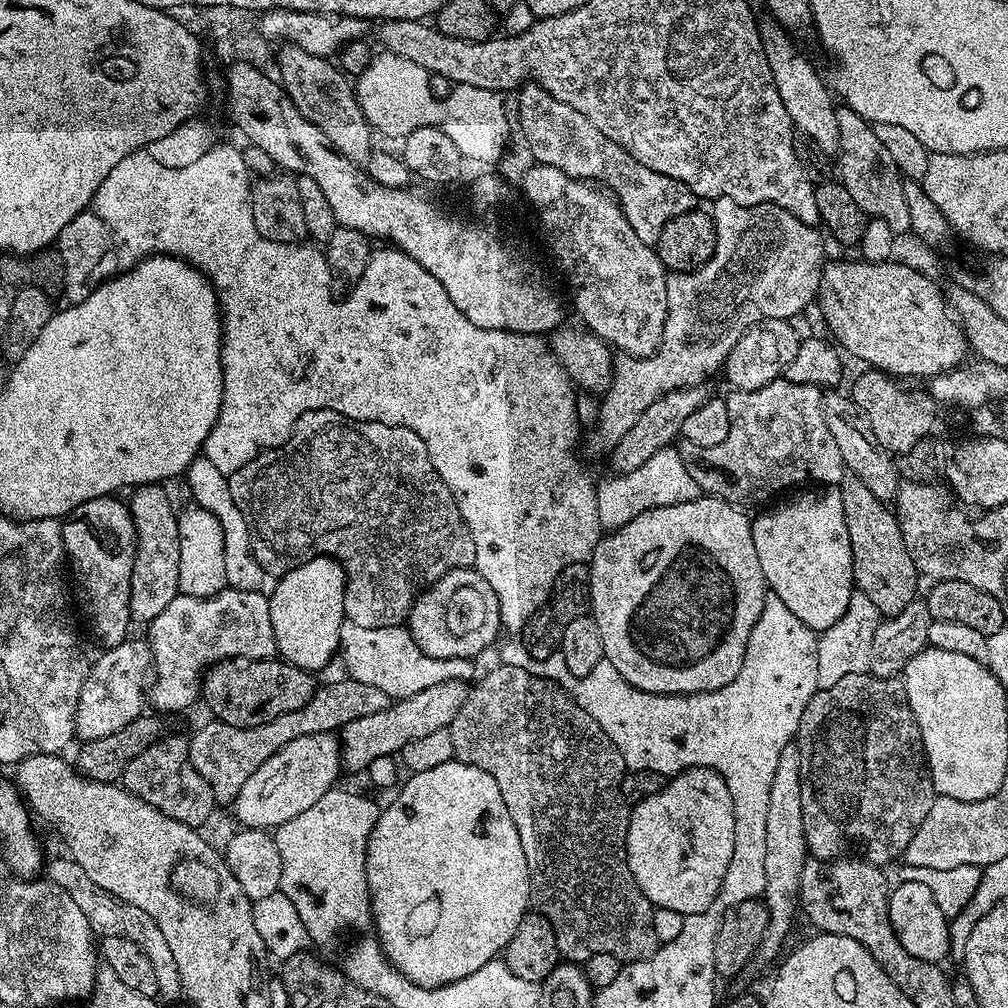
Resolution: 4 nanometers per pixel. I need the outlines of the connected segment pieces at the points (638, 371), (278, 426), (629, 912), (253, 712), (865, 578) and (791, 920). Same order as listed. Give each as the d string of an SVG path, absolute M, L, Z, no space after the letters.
M730 200L724 207L728 208L720 208L717 212L714 212L716 249L712 257L701 268L695 268L693 272L674 272L668 276L666 282L668 313L662 330L660 349L653 356L643 358L623 354L615 357L612 365L612 381L606 391L599 397L600 417L596 420L596 440L604 447L604 450L611 450L623 438L626 430L630 430L630 426L634 426L634 422L638 422L638 417L646 411L646 406L650 406L650 402L658 402L658 398L662 398L679 388L693 388L695 384L704 384L707 381L707 376L712 376L715 372L717 375L721 371L724 359L730 354L730 350L734 350L738 338L742 338L742 334L746 334L746 330L750 330L759 320L792 320L796 318L796 315L799 317L805 311L805 308L817 299L820 291L820 273L824 271L826 257L824 257L824 244L820 241L821 233L813 225L798 222L798 218L794 218L794 214L790 214L773 204L739 204Z
M217 143L209 152L202 154L198 162L181 168L171 168L154 162L154 158L150 158L147 150L126 154L126 158L122 158L122 162L118 162L118 166L114 166L110 174L106 174L106 182L98 186L91 207L98 214L98 218L106 222L114 238L116 262L121 269L131 268L137 260L143 260L146 256L177 256L178 259L185 260L193 268L198 269L212 283L212 289L216 291L216 300L220 304L220 365L224 375L224 393L220 413L206 438L202 455L228 477L230 495L238 510L242 512L252 539L254 558L258 558L258 562L262 562L262 566L266 566L270 574L282 577L290 570L319 556L328 556L342 565L346 619L340 631L339 651L342 656L344 652L344 668L348 671L345 673L358 682L366 682L370 686L378 686L378 690L386 690L389 701L404 700L410 694L430 690L430 686L438 686L440 682L451 680L466 682L471 679L469 678L473 666L471 661L430 658L422 654L422 650L418 650L407 627L401 626L407 621L408 611L412 609L416 597L425 588L438 582L442 574L474 565L476 571L482 574L482 578L486 578L486 582L494 586L503 631L520 634L523 633L529 618L544 605L558 574L568 565L591 561L604 530L609 532L620 529L646 510L696 500L700 495L697 483L686 470L679 451L672 446L654 454L637 470L625 472L620 477L614 474L608 475L609 477L602 479L595 488L593 482L580 468L574 454L576 444L576 396L572 393L574 385L559 360L552 355L549 345L545 341L543 344L540 336L523 336L520 332L486 330L482 326L474 326L474 322L470 322L470 318L466 318L466 314L462 314L462 310L458 310L458 306L450 302L450 294L442 290L442 282L438 282L434 274L430 274L421 264L414 262L414 258L410 258L400 249L391 246L377 247L366 262L362 278L355 281L353 288L356 289L345 300L335 300L332 297L332 284L334 285L332 267L322 262L321 249L319 252L316 249L319 247L315 243L274 242L261 236L260 231L254 226L250 173L244 161L244 153L239 147L236 149L232 144Z
M500 664L469 689L462 710L458 710L454 722L449 724L447 729L450 738L454 738L455 759L470 766L478 766L478 770L486 770L486 774L490 774L490 778L498 782L498 790L502 790L502 802L506 802L506 810L510 810L510 822L514 822L514 830L518 830L518 838L522 838L522 854L526 854L526 866L530 874L531 907L541 916L545 916L550 926L554 926L554 938L558 942L561 957L565 961L583 966L590 958L594 958L594 954L614 954L614 958L621 962L641 960L654 955L661 945L660 939L654 934L654 906L650 898L642 894L638 882L634 882L634 874L630 874L626 854L630 805L620 789L626 771L624 759L610 742L602 726L598 726L598 722L594 722L594 718L590 718L590 714L586 714L586 710L582 710L582 706L578 706L559 683L537 676L528 666L519 668L516 664Z
M283 658L270 660L221 660L204 673L202 700L208 703L221 724L239 728L257 728L290 710L298 710L314 698L317 677Z
M845 475L838 486L842 494L842 514L846 514L846 534L850 534L850 550L852 551L852 578L855 587L878 606L881 617L887 618L906 610L910 602L917 599L916 580L918 573L910 554L906 550L904 535L900 529L900 521L893 509L885 501L874 498L874 494L856 476Z
M791 742L782 750L782 758L778 758L778 770L774 770L774 786L770 786L770 807L766 813L766 890L762 897L768 911L768 922L766 934L762 936L762 942L752 956L753 965L764 968L767 964L777 963L781 955L780 947L787 942L800 912L800 887L808 860L810 861L810 853L804 837L802 814L800 752L795 743Z

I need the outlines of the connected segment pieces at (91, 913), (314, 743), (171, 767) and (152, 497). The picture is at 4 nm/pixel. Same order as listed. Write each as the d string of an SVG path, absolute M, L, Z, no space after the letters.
M76 870L73 873L73 876L66 881L66 887L72 897L82 906L93 933L100 938L105 936L130 938L130 942L134 942L134 946L138 946L138 950L142 950L142 954L146 954L146 958L150 958L154 966L154 975L158 978L159 999L164 1002L176 999L179 1001L182 996L180 990L182 978L178 978L178 965L174 962L174 953L170 951L170 945L166 943L166 934L158 930L158 922L154 922L154 918L150 918L146 910L138 910L138 906L130 902L122 902L109 892L103 892L98 886L94 886L94 882L90 882L90 878L86 878L83 872Z
M319 732L283 744L273 756L266 758L258 770L246 780L234 801L237 825L245 828L275 830L281 824L298 818L302 810L310 810L322 794L337 787L342 773L342 745L333 733Z
M165 734L156 740L138 758L134 758L126 766L122 777L123 787L142 798L150 806L154 806L162 814L182 822L186 826L199 829L218 808L214 798L214 790L210 790L210 782L194 770L194 762L190 762L188 749L189 737Z
M142 484L131 493L132 500L127 501L128 511L132 514L134 530L136 531L136 553L134 554L134 566L130 574L130 594L126 601L126 612L133 616L141 626L151 624L170 602L178 595L178 558L180 557L180 535L178 534L177 509L172 509L172 504L168 501L168 496L163 492L160 484Z

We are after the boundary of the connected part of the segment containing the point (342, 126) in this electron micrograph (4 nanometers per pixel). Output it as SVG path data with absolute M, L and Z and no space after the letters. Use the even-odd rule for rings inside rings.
M288 42L281 48L284 49L280 52L278 80L284 91L292 97L294 106L306 119L314 122L322 134L326 134L332 147L337 148L347 160L364 166L374 148L374 129L362 114L349 77L331 59L308 54L296 44Z

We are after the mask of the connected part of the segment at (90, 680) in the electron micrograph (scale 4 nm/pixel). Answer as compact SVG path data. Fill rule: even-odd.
M125 639L118 646L104 648L101 656L91 661L86 682L82 682L82 694L78 694L76 711L76 736L81 741L97 740L122 730L146 708L146 689L152 672L152 650L147 639Z

